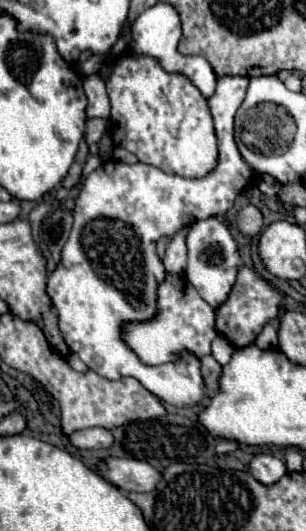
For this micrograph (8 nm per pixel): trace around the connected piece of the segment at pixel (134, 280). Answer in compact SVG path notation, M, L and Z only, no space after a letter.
M223 76L217 80L217 90L209 98L209 108L215 120L215 134L219 140L219 164L205 178L199 178L199 180L179 178L179 176L165 174L159 168L143 164L143 162L129 166L119 160L107 160L97 170L93 170L87 176L83 190L75 202L75 214L73 214L75 222L61 250L61 262L49 274L49 280L47 280L47 294L57 310L59 330L61 330L61 336L67 348L75 352L89 366L89 370L97 372L99 376L109 378L109 380L133 376L153 396L173 406L189 406L205 398L205 384L199 372L199 360L195 356L185 354L179 360L163 364L163 366L145 366L143 362L139 362L135 352L127 348L125 342L119 338L119 330L121 330L121 324L127 320L143 320L155 314L155 286L163 280L163 274L165 274L163 262L159 260L155 252L157 240L161 236L173 236L177 230L193 224L195 220L225 214L233 206L241 190L245 190L245 186L253 182L255 174L243 162L237 150L237 144L233 140L233 116L245 98L247 82L249 78L243 78L243 76Z

